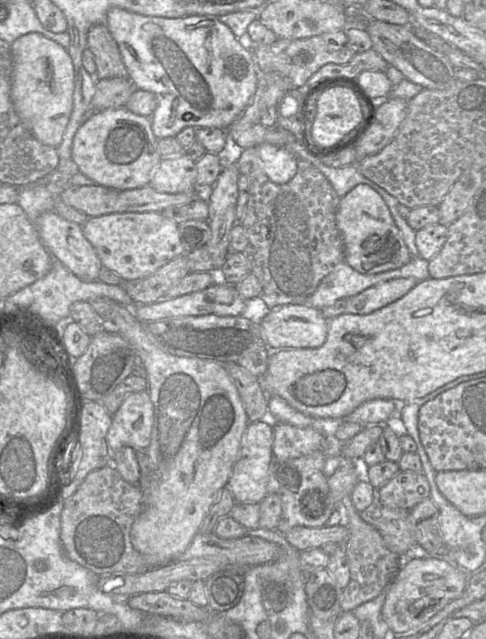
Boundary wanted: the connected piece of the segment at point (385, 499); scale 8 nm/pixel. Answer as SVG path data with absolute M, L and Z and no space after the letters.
M399 471L377 490L378 503L391 508L411 510L430 496L430 486L423 472Z

